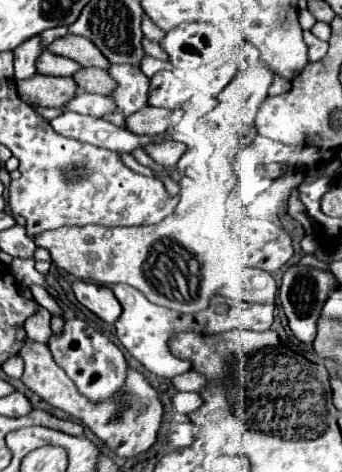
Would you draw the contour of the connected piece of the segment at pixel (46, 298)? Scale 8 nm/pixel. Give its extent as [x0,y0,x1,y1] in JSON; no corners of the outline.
[30,286,64,316]

